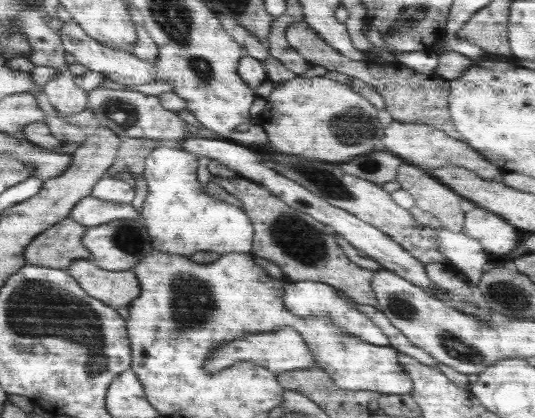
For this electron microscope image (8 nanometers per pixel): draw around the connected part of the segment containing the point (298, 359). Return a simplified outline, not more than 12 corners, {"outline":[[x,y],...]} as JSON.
{"outline":[[293,327],[214,349],[203,371],[243,360],[275,375],[317,364]]}

